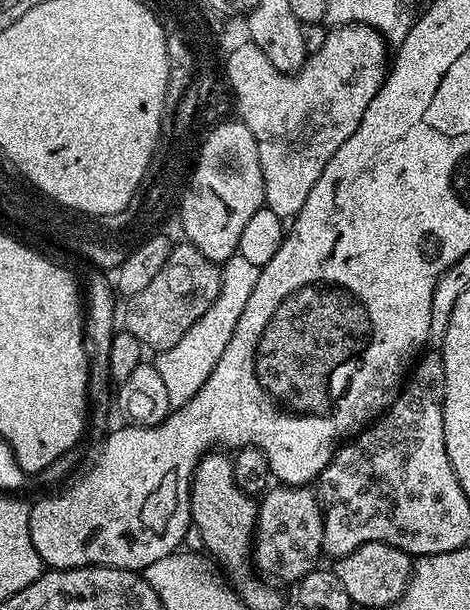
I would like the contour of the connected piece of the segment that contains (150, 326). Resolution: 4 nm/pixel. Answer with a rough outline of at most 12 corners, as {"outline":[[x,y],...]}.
{"outline":[[175,243],[125,301],[125,331],[163,352],[216,302],[221,267]]}

